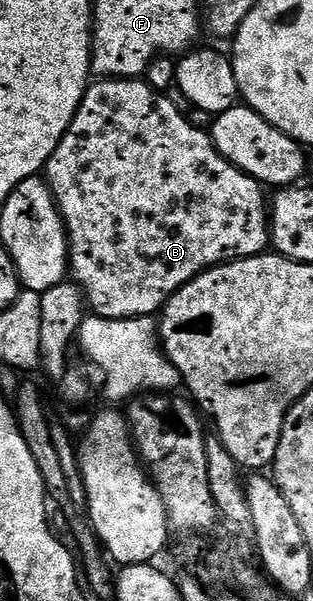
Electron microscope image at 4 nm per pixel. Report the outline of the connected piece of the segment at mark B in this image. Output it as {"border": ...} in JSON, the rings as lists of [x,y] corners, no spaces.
{"border":[[[145,78],[103,79],[91,82],[80,101],[80,109],[68,125],[60,145],[56,145],[54,156],[44,168],[44,178],[50,185],[50,192],[62,212],[66,223],[66,233],[70,241],[70,271],[73,282],[78,284],[85,294],[89,310],[102,319],[138,319],[141,315],[157,316],[171,297],[188,281],[192,281],[201,271],[216,267],[231,259],[247,259],[263,254],[271,246],[270,216],[268,199],[262,196],[263,184],[257,183],[251,175],[245,175],[239,167],[233,167],[214,147],[214,140],[198,127],[193,127],[178,112],[171,96],[150,88]]]}

